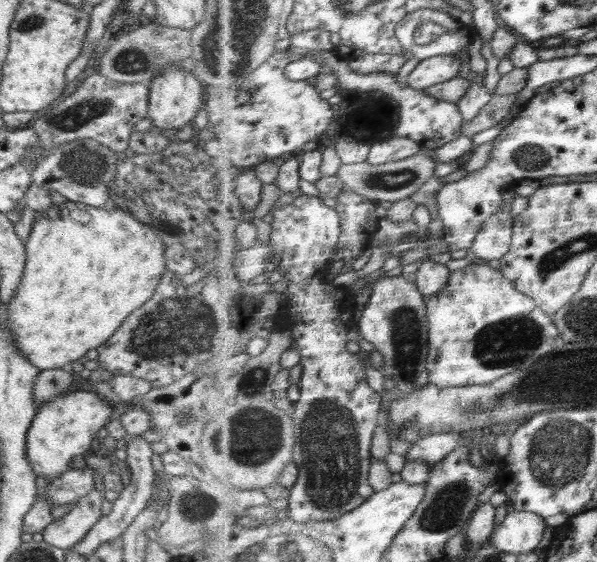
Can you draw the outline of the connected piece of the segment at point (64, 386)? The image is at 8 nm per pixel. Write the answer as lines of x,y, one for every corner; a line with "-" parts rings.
69,368
40,370
33,387
33,398
37,411
43,403
66,393
72,383
72,371

